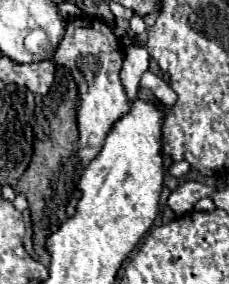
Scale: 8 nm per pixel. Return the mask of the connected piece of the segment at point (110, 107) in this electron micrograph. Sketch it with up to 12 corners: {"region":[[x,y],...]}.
{"region":[[94,17],[68,21],[50,59],[80,93],[78,157],[98,157],[130,111],[122,47]]}

